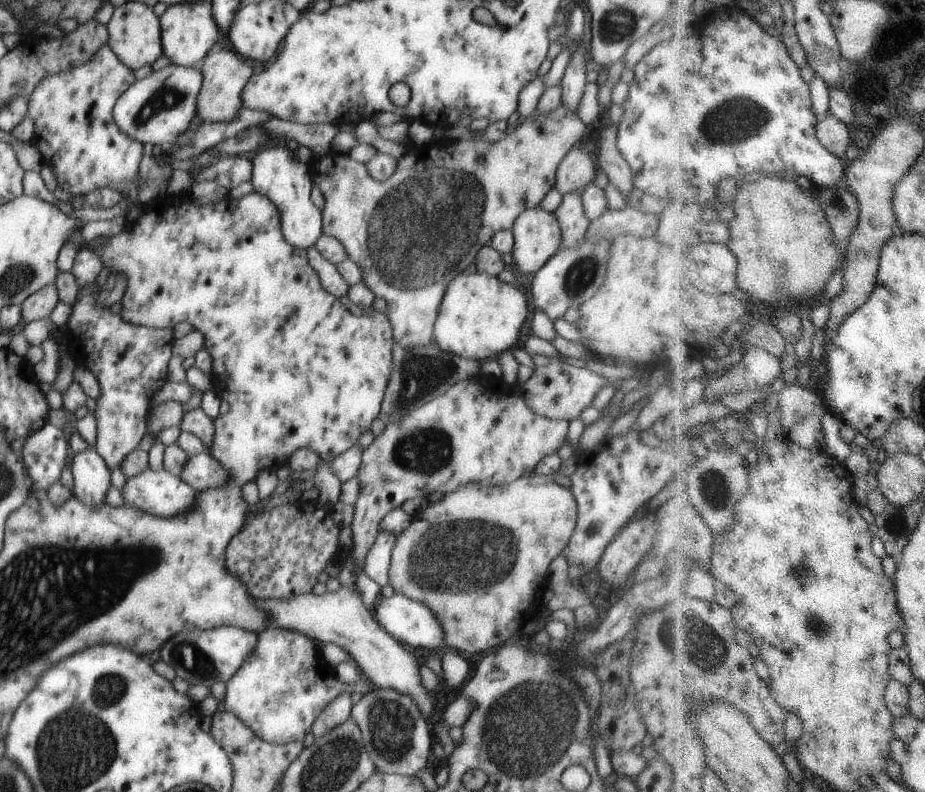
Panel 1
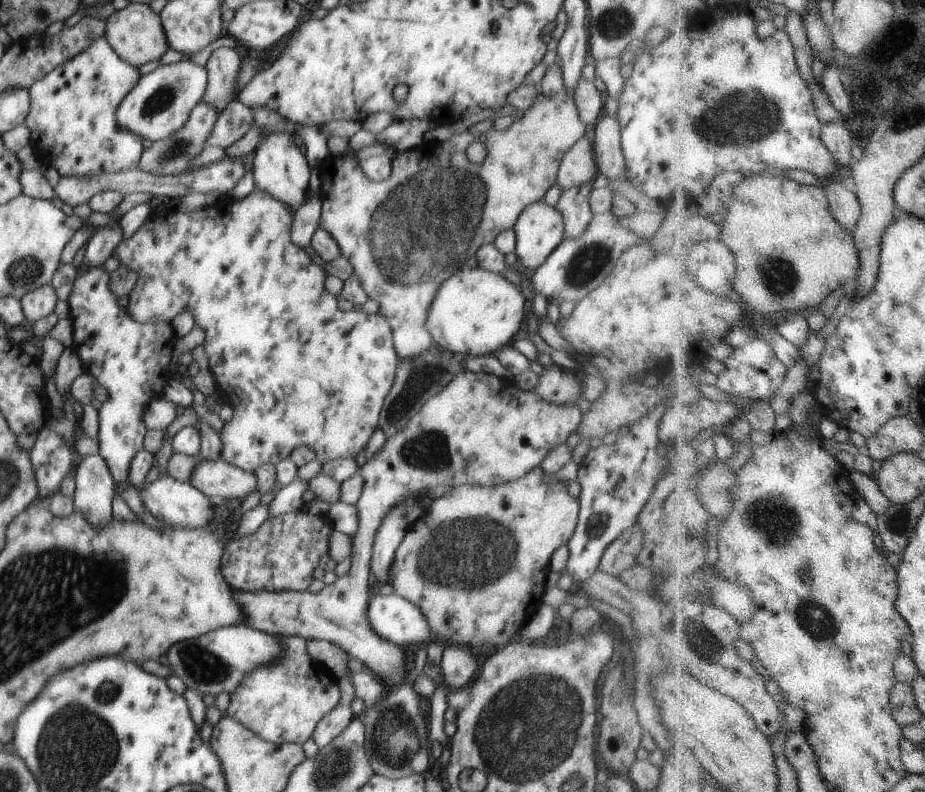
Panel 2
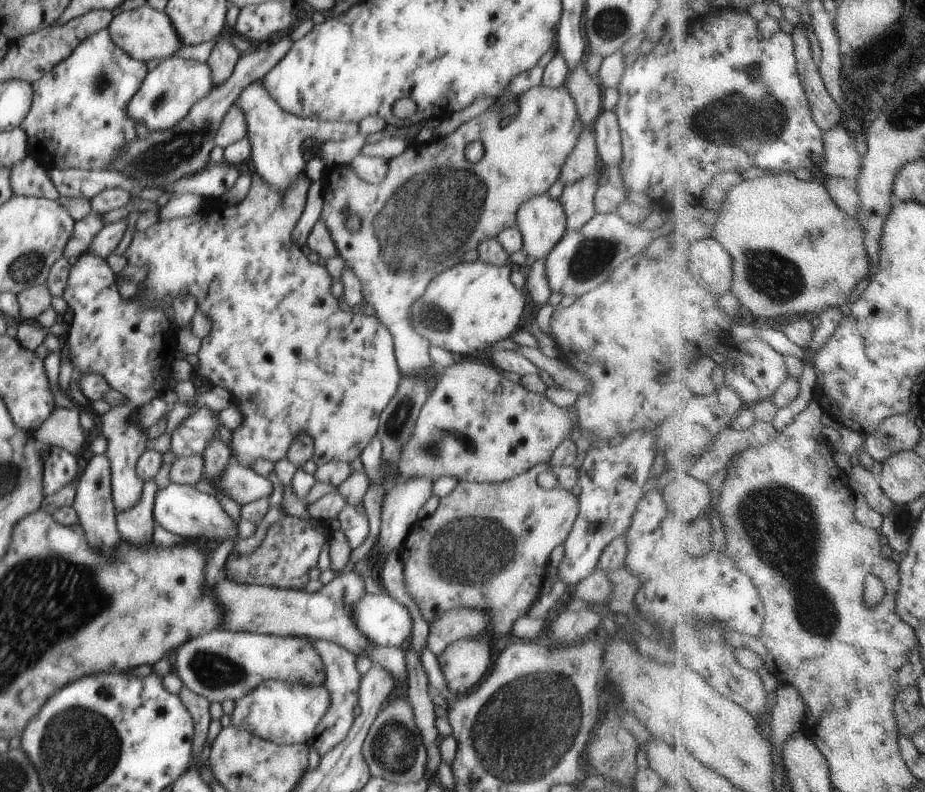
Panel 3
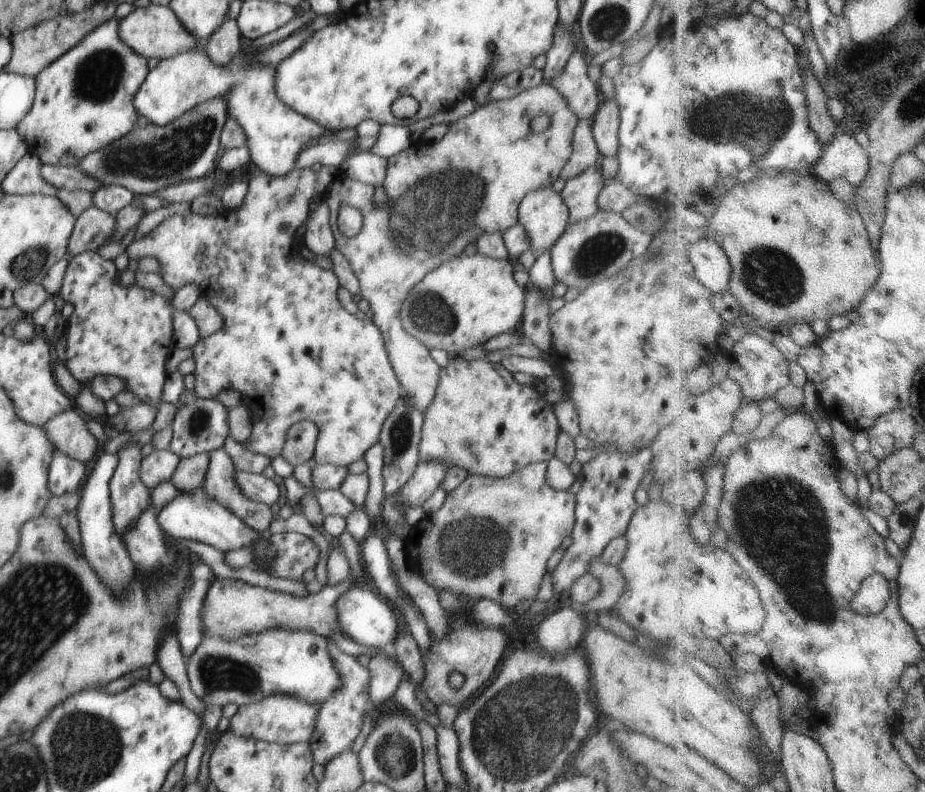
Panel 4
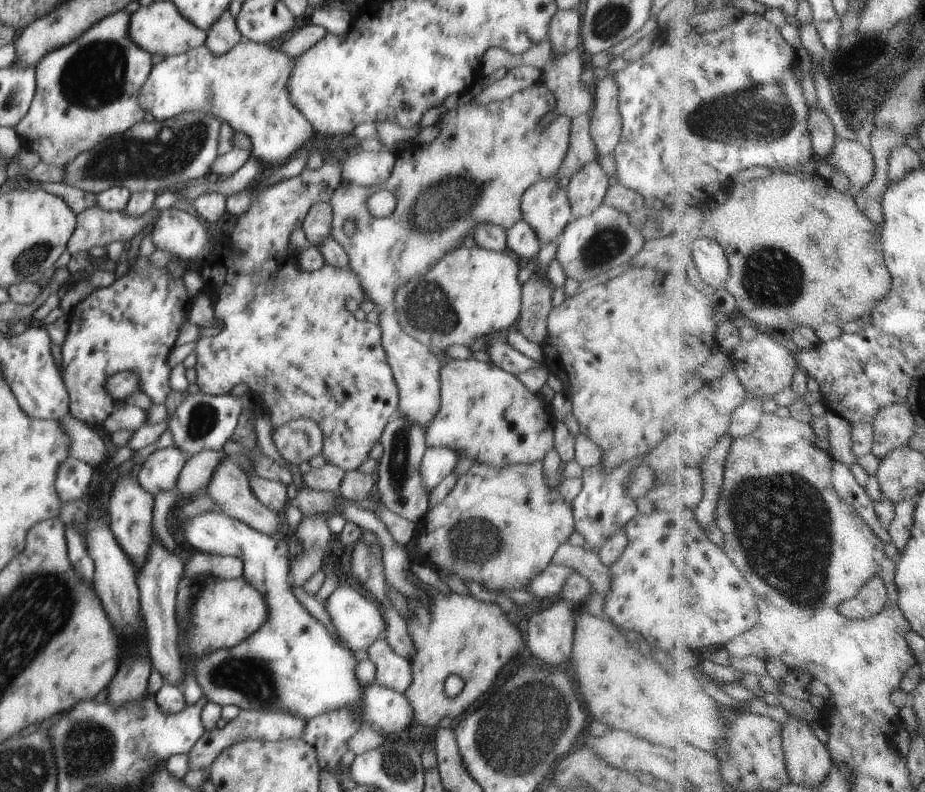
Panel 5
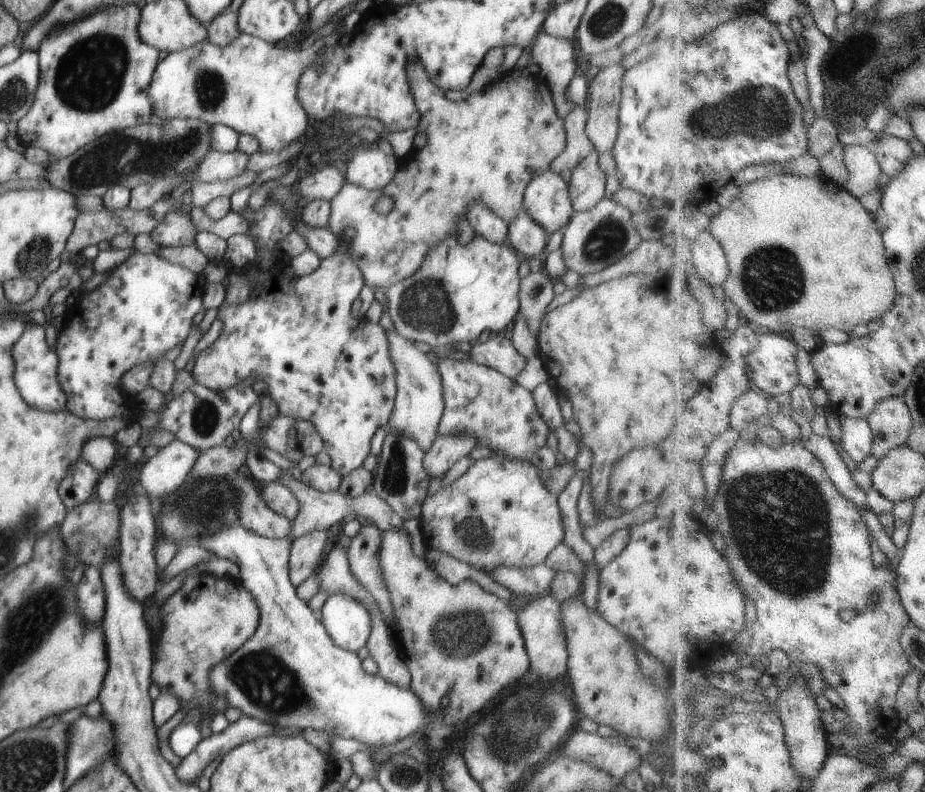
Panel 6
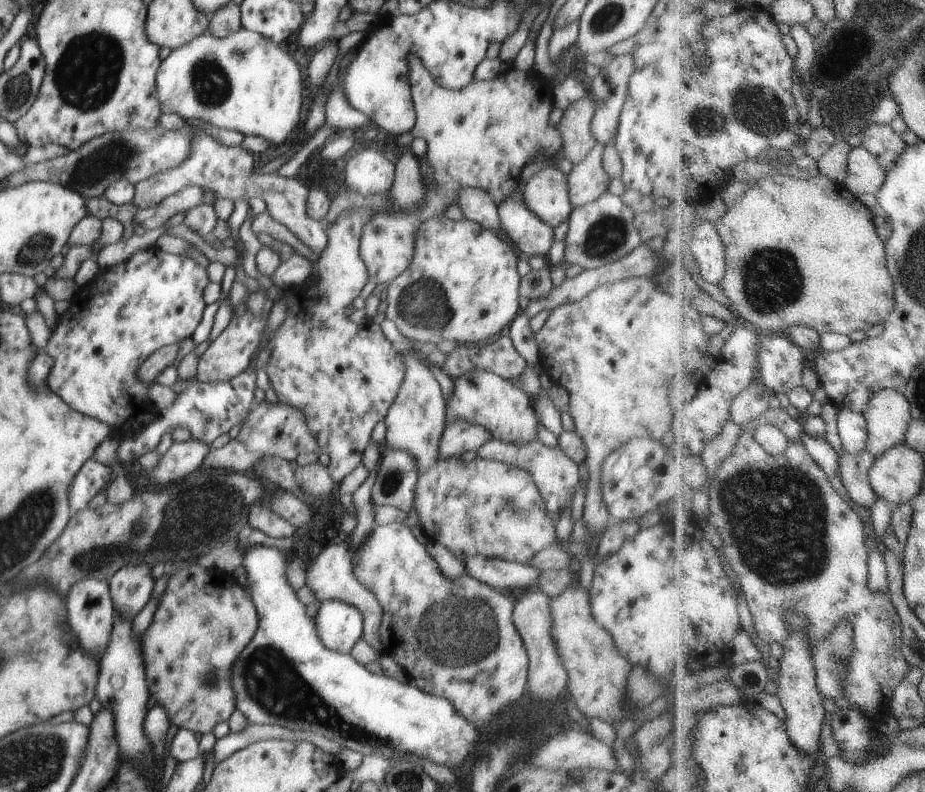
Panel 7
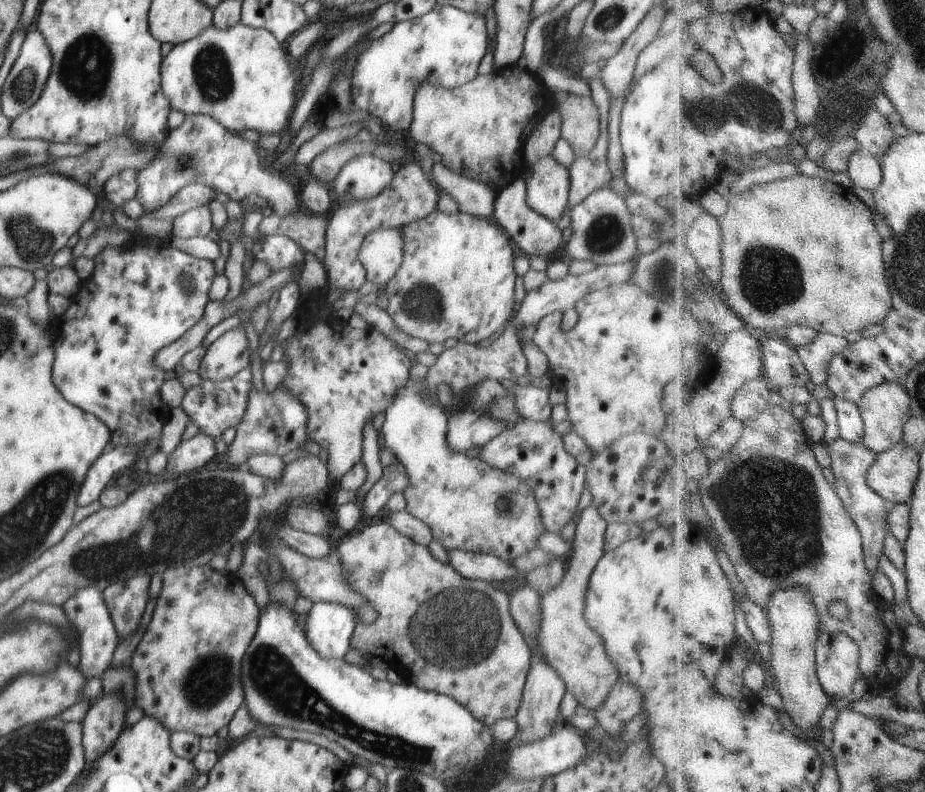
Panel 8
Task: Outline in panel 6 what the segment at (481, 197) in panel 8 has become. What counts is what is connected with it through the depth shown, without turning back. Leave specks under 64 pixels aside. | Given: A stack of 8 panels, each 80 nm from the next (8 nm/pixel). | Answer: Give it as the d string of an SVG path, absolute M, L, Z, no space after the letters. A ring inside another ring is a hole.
M478 201L467 206L465 218L475 232L493 243L506 242L507 224L490 207Z

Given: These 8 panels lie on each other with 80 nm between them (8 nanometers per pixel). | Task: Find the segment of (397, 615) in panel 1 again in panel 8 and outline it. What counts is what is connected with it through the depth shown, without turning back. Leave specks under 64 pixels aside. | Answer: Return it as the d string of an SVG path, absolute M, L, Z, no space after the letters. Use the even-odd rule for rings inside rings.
M328 601L314 603L303 629L306 640L322 658L344 659L355 629L354 610Z

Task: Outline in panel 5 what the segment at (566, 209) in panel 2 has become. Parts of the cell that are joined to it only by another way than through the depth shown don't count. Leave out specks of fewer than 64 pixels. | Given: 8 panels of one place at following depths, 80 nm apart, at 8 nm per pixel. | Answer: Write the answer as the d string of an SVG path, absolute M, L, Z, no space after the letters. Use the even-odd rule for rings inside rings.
M598 158L587 162L575 172L565 188L571 204L572 219L592 214L603 202L609 182Z

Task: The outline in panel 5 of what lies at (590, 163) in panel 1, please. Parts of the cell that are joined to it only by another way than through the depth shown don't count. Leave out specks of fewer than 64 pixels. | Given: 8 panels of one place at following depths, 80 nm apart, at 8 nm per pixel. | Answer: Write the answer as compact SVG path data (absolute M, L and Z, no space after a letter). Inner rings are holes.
M589 114L573 115L570 125L569 149L557 170L557 178L570 177L587 162L596 159L597 148L589 131Z

